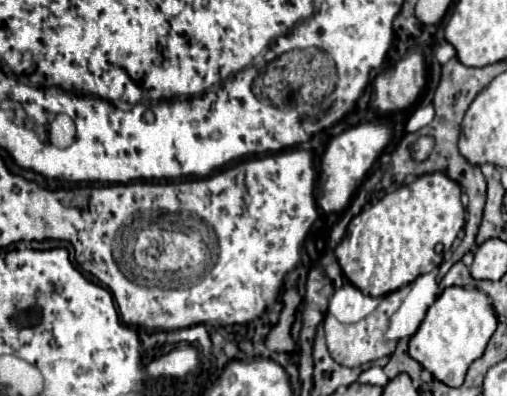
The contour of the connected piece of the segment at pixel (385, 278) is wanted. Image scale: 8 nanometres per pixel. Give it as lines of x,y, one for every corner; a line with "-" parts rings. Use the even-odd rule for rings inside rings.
431,173
417,177
409,185
401,185
397,191
385,195
377,203
365,207
347,229
345,239
335,249
339,265
351,285
355,285
363,295
383,297
397,291
403,285
409,285
423,273
429,273
439,267
441,255
435,253
435,245
441,243
449,249
465,225
465,211
461,205
461,187
451,181
445,173

